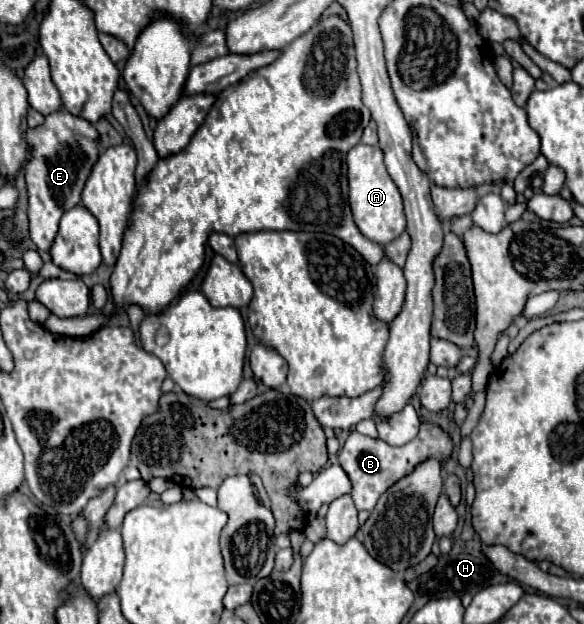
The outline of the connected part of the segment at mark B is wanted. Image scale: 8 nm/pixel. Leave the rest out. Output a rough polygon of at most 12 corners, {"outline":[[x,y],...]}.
{"outline":[[422,417],[402,447],[350,431],[338,463],[358,511],[424,459],[448,461],[450,435]]}

